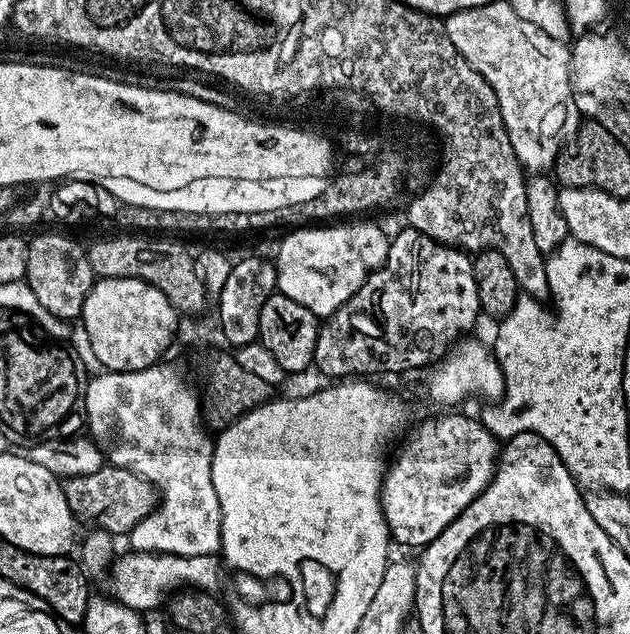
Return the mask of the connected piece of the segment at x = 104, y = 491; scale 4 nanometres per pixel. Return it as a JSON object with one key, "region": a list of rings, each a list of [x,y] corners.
{"region":[[[109,463],[103,464],[100,471],[92,471],[92,475],[65,478],[62,493],[79,522],[91,521],[91,526],[111,535],[129,535],[140,519],[157,509],[159,498],[158,490],[152,483],[124,467]]]}

